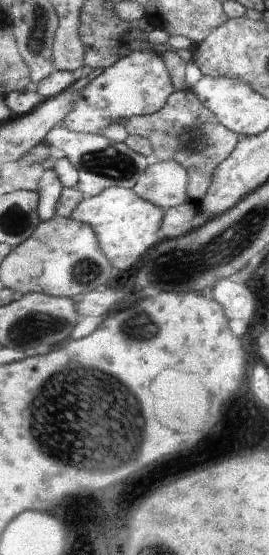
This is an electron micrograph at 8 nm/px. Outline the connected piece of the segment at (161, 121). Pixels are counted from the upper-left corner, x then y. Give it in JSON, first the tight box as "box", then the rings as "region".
{"box":[123,88,240,203],"region":[[[191,88],[175,91],[161,107],[150,115],[139,115],[123,121],[129,135],[137,135],[150,140],[154,161],[175,161],[188,172],[187,196],[192,202],[199,203],[207,194],[211,177],[217,166],[229,158],[235,150],[240,136],[225,126],[213,112],[207,110]]]}

